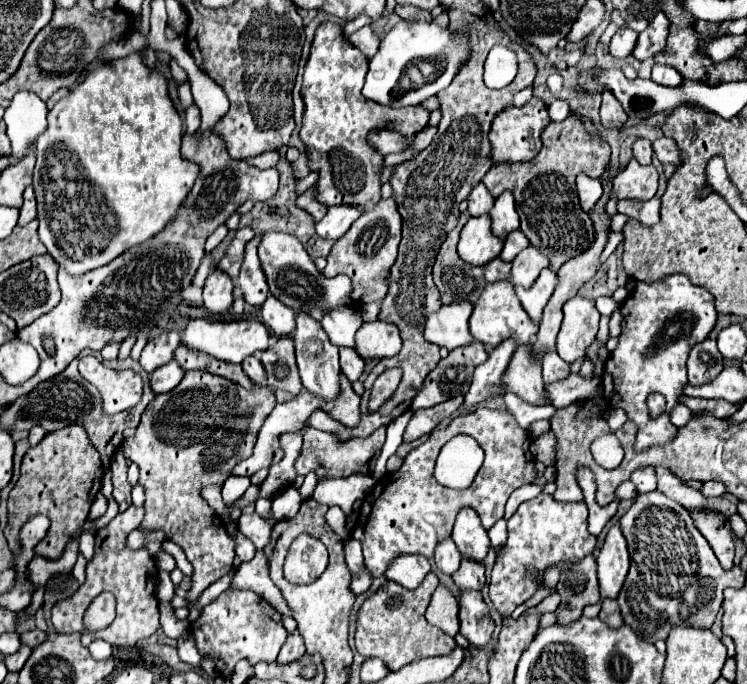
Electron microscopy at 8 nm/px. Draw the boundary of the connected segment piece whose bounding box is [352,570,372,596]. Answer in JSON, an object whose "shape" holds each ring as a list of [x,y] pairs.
{"shape":[[[364,570],[362,576],[358,576],[358,578],[352,580],[352,592],[356,592],[356,596],[362,594],[364,590],[368,590],[370,582],[372,582],[372,576],[368,576],[368,570]]]}

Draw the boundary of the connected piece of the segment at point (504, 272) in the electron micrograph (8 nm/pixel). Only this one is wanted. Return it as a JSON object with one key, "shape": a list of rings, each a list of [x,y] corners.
{"shape":[[[494,258],[490,264],[484,266],[486,282],[498,282],[510,278],[510,262],[504,262],[500,258]]]}

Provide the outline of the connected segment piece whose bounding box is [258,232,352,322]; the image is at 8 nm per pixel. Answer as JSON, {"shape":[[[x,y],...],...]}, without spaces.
{"shape":[[[266,232],[258,246],[258,256],[262,262],[270,292],[292,310],[306,312],[320,322],[324,314],[328,314],[332,308],[338,308],[338,306],[352,308],[352,280],[346,274],[338,274],[334,278],[324,276],[316,268],[314,260],[308,256],[304,246],[294,236],[288,236],[282,232]]]}

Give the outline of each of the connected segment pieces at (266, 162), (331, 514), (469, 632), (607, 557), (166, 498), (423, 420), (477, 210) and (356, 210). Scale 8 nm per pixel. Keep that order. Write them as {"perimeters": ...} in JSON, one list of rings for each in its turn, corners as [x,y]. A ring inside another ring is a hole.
{"perimeters":[[[[268,152],[268,154],[262,154],[262,156],[256,156],[254,160],[248,160],[252,166],[258,166],[258,168],[276,168],[278,162],[280,162],[280,154],[278,152]]],[[[332,506],[328,512],[326,512],[326,522],[328,526],[338,534],[342,536],[344,540],[348,540],[348,528],[346,528],[346,514],[340,506]]],[[[462,592],[460,596],[460,634],[468,638],[472,646],[486,646],[492,640],[496,624],[490,618],[488,606],[480,592]]],[[[614,524],[608,530],[596,562],[598,562],[598,580],[600,580],[602,598],[616,598],[624,584],[624,578],[628,574],[628,564],[630,564],[626,540],[618,524]]],[[[192,370],[184,374],[182,382],[172,392],[154,396],[154,400],[148,404],[148,408],[142,414],[136,434],[122,442],[124,456],[136,462],[140,468],[138,484],[142,484],[146,492],[146,502],[144,502],[146,514],[140,528],[144,528],[144,532],[162,530],[166,540],[176,542],[186,552],[186,558],[194,568],[192,588],[186,594],[188,600],[198,598],[204,588],[208,588],[212,582],[220,580],[234,568],[232,564],[234,540],[226,532],[222,518],[216,516],[216,512],[212,512],[212,508],[200,496],[200,492],[206,486],[222,486],[228,474],[232,472],[232,468],[240,460],[246,460],[252,454],[260,424],[264,422],[264,416],[272,412],[274,406],[276,406],[276,396],[270,388],[246,390],[222,376]]],[[[456,396],[452,400],[446,400],[446,402],[440,402],[432,408],[422,408],[422,410],[416,410],[410,424],[406,426],[406,432],[404,432],[404,440],[410,442],[410,440],[416,440],[420,438],[422,434],[430,434],[442,418],[448,418],[452,412],[456,412],[462,404],[462,396]]],[[[480,182],[468,196],[468,212],[472,216],[482,216],[482,214],[488,214],[494,206],[494,198],[490,196],[488,188]]],[[[354,204],[332,206],[332,208],[328,208],[328,214],[320,222],[316,222],[316,232],[322,238],[338,240],[340,236],[344,236],[348,232],[352,222],[356,222],[360,218],[360,214],[362,214],[362,208],[354,206]]]]}

